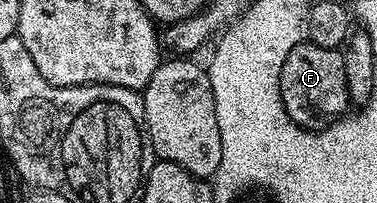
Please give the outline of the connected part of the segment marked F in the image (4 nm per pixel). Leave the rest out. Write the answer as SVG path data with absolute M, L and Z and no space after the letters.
M309 43L293 47L280 71L280 95L288 115L302 128L316 130L333 126L351 104L343 54L337 49Z

